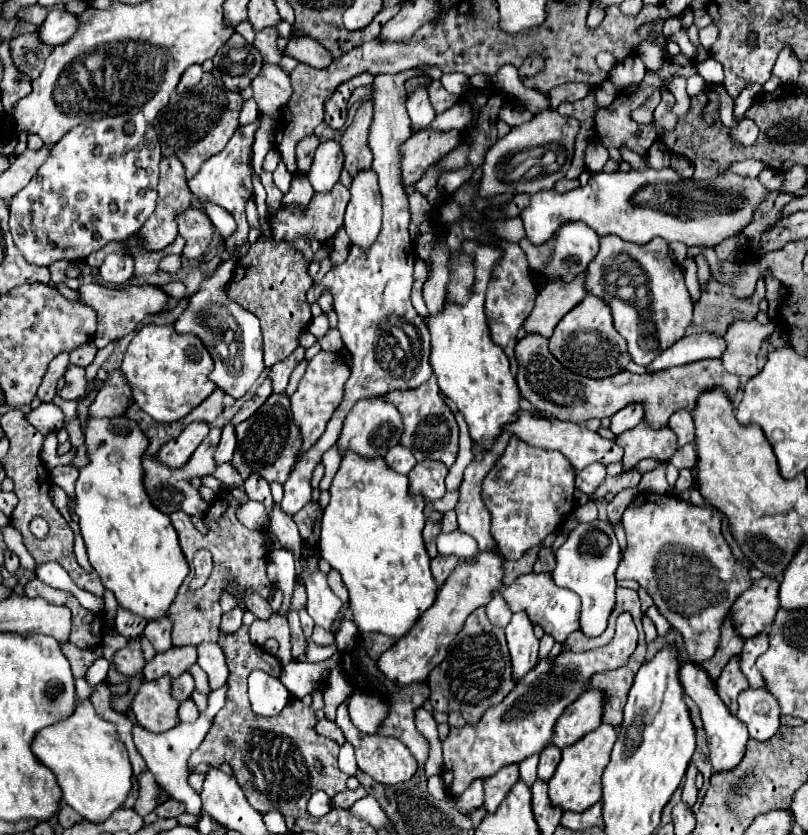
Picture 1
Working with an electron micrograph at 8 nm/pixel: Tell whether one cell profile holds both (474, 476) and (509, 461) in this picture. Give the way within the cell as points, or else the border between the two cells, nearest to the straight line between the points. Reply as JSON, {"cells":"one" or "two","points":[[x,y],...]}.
{"cells":"two","points":[[496,550],[497,544],[491,533],[490,511],[484,504],[482,488],[488,472],[494,467],[498,458],[504,454],[510,438],[514,435]]}

